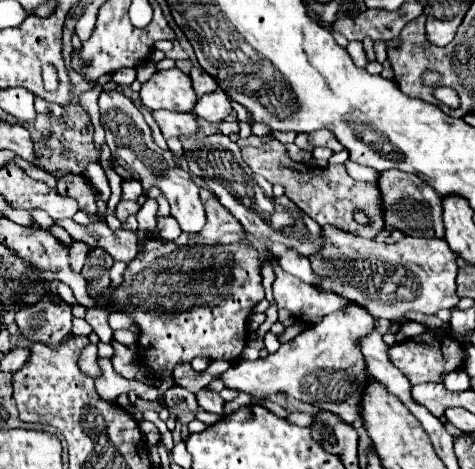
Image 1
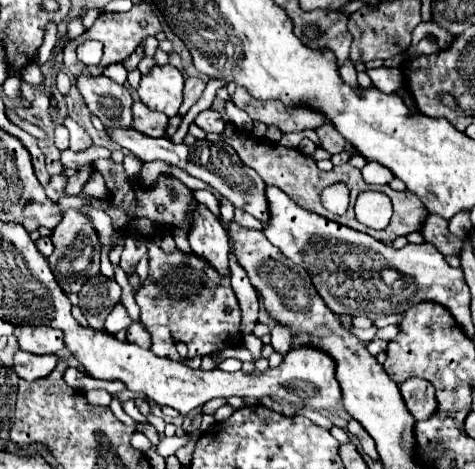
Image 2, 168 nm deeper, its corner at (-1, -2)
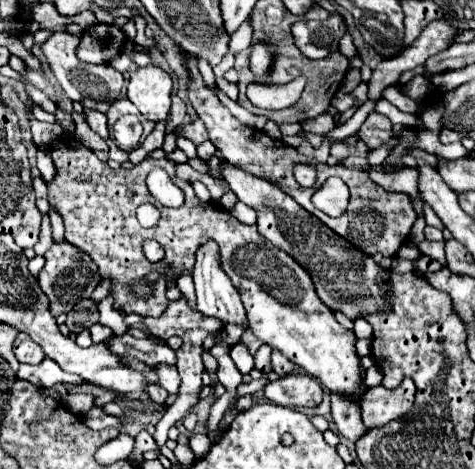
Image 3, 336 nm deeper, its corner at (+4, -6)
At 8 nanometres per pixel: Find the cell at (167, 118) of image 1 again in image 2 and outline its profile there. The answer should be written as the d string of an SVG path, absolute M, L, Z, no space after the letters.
M142 102L132 104L132 114L134 114L134 118L132 118L132 128L134 130L138 130L146 136L152 136L152 138L164 136L164 130L166 130L166 124L168 124L166 114L154 112L148 106L144 106Z

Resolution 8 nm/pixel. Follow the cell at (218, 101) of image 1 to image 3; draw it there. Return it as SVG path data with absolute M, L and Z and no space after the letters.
M191 120L183 128L183 136L187 136L193 144L201 144L207 140L207 128L203 126L201 120Z

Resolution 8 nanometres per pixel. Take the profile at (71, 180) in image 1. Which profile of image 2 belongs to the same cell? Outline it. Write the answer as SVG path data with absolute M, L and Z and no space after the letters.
M68 210L62 218L62 222L54 228L52 234L52 244L54 244L54 252L48 258L52 272L56 276L56 280L60 282L60 288L66 294L78 294L82 284L96 278L100 274L100 242L98 242L98 234L92 228L92 222L80 214L80 210Z

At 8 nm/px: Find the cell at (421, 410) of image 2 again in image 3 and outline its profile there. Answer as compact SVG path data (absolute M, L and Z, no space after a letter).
M405 378L395 390L387 390L383 386L373 388L371 394L367 394L367 402L361 406L361 416L367 430L403 418L413 408L415 392L417 390L411 378Z

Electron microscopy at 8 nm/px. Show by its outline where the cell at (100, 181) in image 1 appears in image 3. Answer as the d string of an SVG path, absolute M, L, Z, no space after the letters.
M39 149L36 155L37 168L46 182L51 182L55 176L55 166L47 150Z

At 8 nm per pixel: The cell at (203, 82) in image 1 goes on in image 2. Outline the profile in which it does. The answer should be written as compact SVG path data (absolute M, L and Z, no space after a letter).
M186 78L186 86L184 86L184 102L182 102L180 110L178 110L180 116L184 116L184 114L190 110L190 106L202 96L204 88L206 88L206 84L204 84L202 80L198 80L198 78Z

